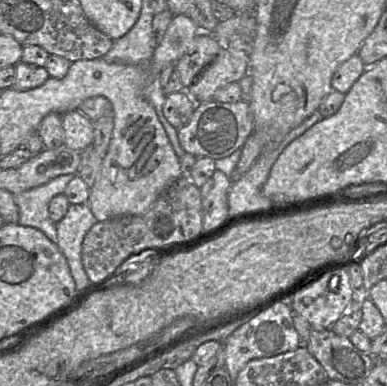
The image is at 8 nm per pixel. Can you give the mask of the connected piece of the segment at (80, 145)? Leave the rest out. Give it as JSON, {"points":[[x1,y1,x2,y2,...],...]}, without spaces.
{"points":[[74,110,62,115,64,144,72,150,82,152,93,144,94,128,81,112]]}

